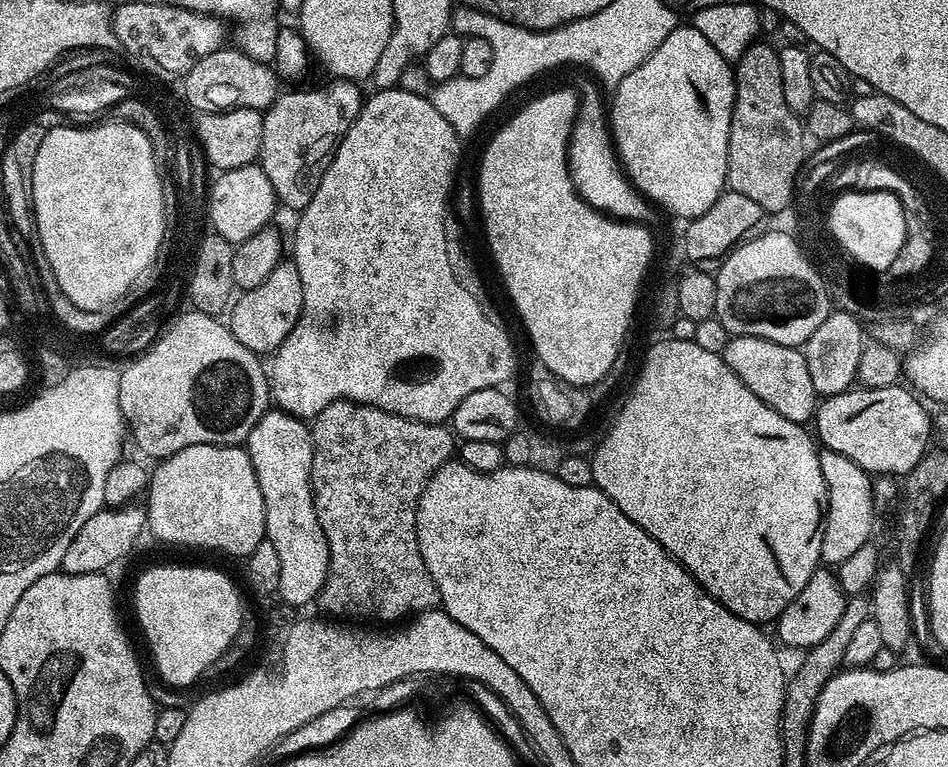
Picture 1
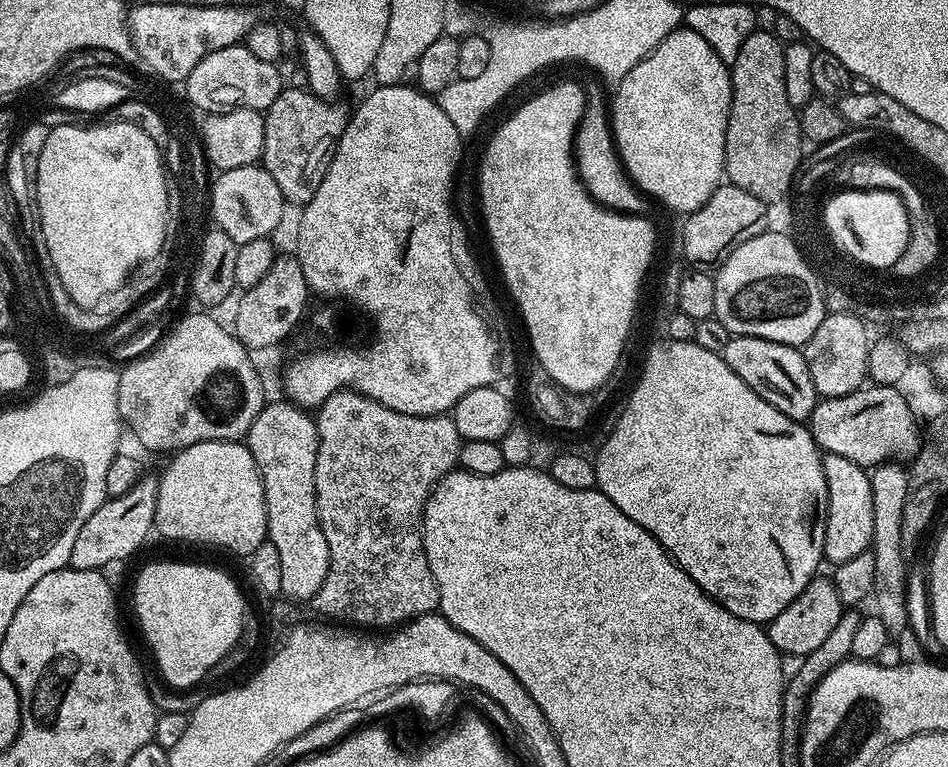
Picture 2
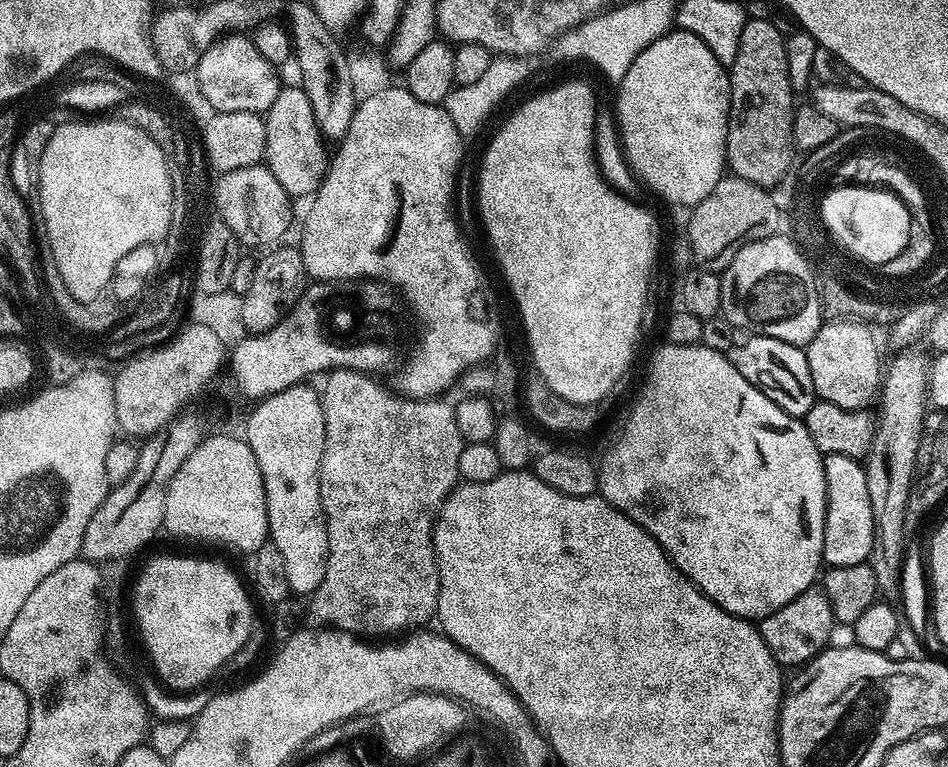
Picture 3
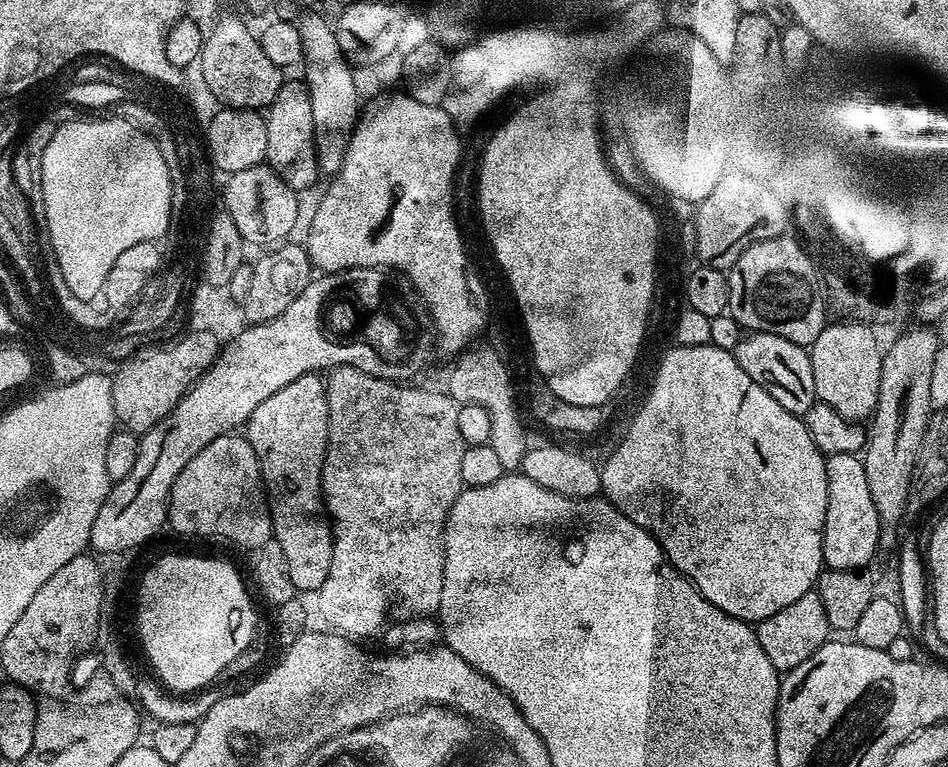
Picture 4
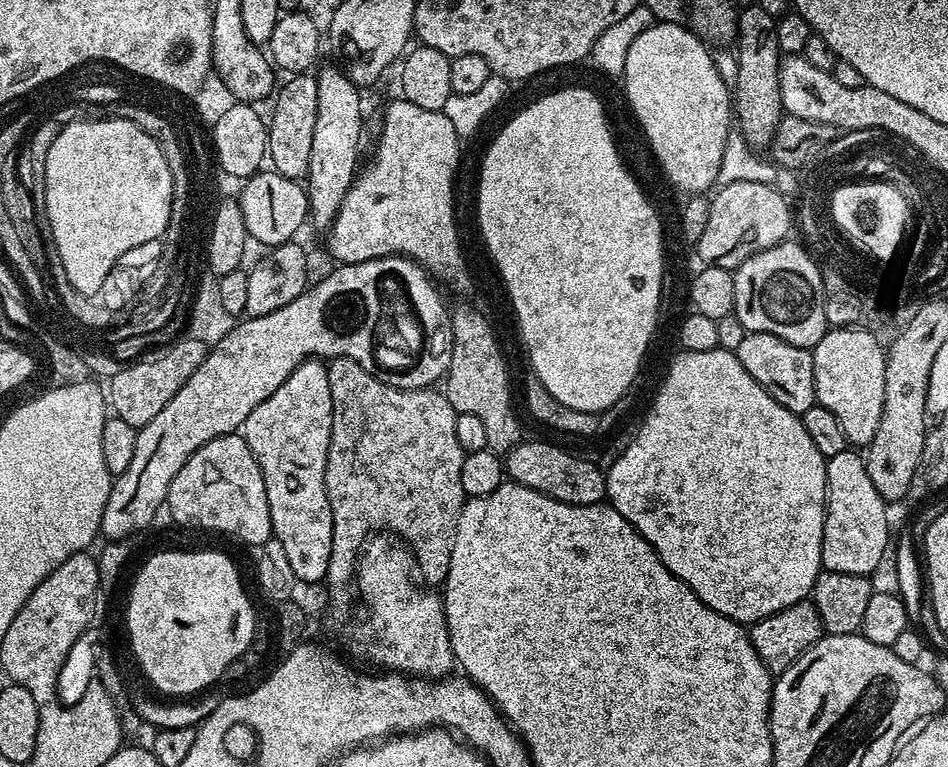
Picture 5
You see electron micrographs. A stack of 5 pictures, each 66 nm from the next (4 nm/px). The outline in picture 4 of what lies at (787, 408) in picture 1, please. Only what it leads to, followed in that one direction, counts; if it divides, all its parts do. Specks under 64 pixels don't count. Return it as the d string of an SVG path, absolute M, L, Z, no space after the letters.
M753 332L745 335L738 342L734 355L738 366L742 366L742 370L746 370L746 374L750 374L750 378L754 382L758 382L758 386L762 386L762 390L766 390L766 394L770 394L770 398L774 398L774 402L778 402L778 406L797 414L803 414L810 410L812 404L817 403L812 358L805 345L790 342L790 338L782 338L778 334Z

